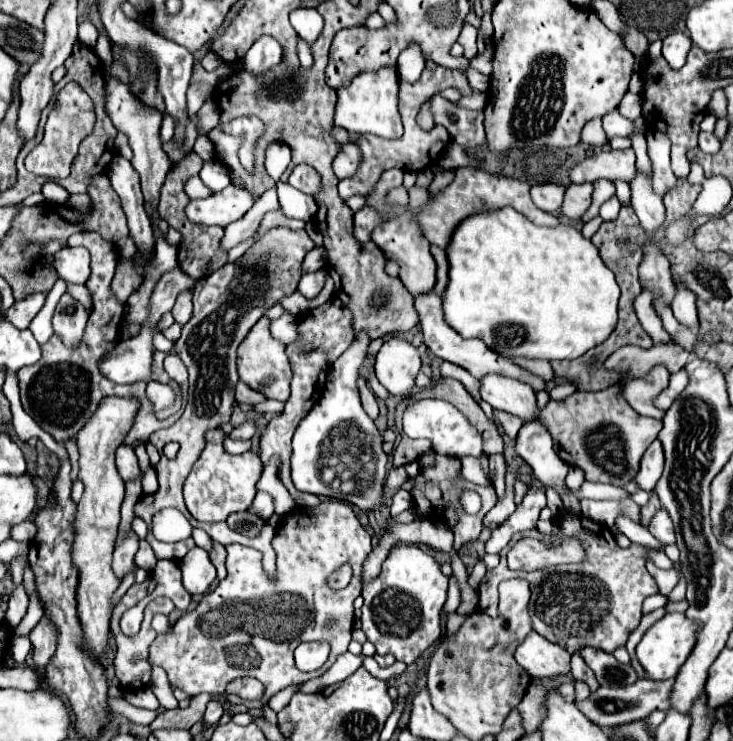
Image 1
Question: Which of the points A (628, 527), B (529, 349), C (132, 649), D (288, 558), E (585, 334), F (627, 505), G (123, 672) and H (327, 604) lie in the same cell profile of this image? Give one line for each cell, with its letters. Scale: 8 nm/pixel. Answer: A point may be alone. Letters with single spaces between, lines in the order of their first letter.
A
B E
C G
D H
F

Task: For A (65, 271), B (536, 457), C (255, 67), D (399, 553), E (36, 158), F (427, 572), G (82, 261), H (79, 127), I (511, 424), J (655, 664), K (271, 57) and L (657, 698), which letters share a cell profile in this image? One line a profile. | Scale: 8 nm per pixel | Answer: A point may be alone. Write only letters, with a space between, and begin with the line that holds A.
A G
B
C K
D F
E H
I
J
L

